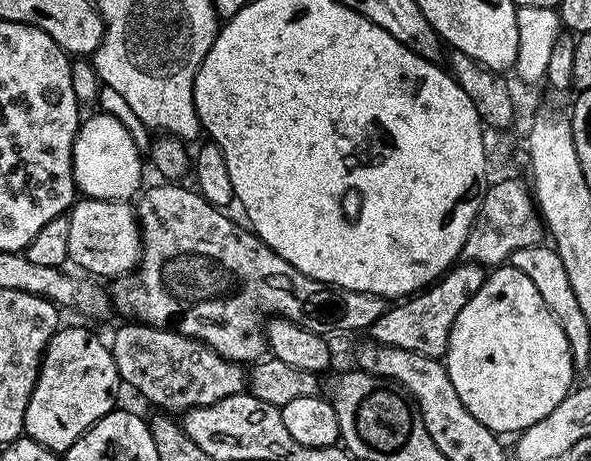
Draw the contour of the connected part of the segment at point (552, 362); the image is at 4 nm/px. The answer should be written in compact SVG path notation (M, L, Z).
M508 264L496 267L486 277L483 288L479 288L479 292L475 292L475 296L471 296L471 300L467 300L463 312L459 312L459 316L455 316L455 324L449 333L449 347L445 349L443 361L445 371L451 376L451 384L455 384L455 392L459 392L459 400L463 400L463 408L467 408L467 412L471 412L471 416L475 416L475 420L479 420L479 424L483 424L498 436L506 436L505 434L516 436L521 431L531 428L531 424L539 424L539 420L543 420L543 416L555 412L555 408L559 408L559 404L563 404L563 400L575 386L571 348L567 344L567 336L563 336L563 328L559 328L559 320L555 320L555 316L549 311L547 304L543 304L543 296L539 296L535 284L531 284L531 280L527 280L527 276L523 276L523 272L519 272Z

